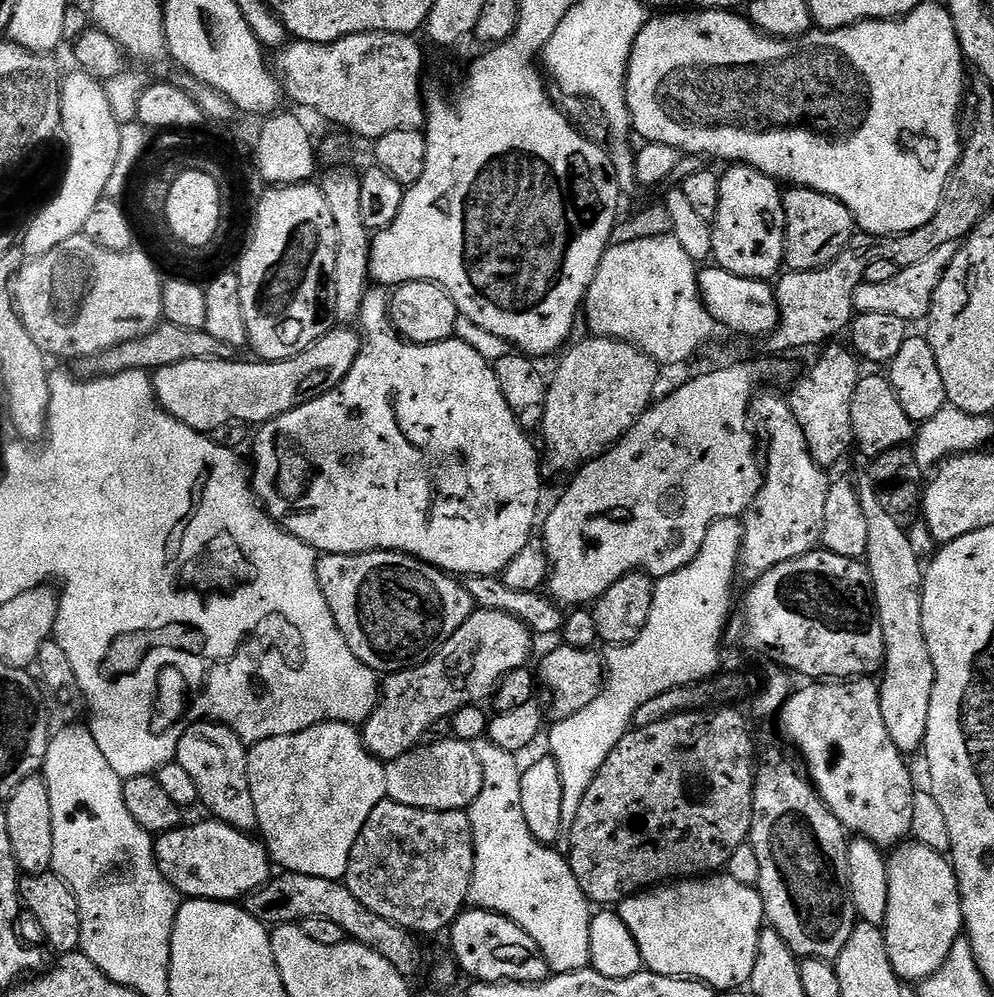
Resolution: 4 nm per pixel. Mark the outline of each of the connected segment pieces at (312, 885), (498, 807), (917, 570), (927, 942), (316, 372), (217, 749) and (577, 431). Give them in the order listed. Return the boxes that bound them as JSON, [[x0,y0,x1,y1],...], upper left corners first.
[[242,871,424,978],[466,738,593,973],[858,482,936,753],[882,842,964,981],[152,326,362,434],[175,722,258,834],[542,335,661,474]]

